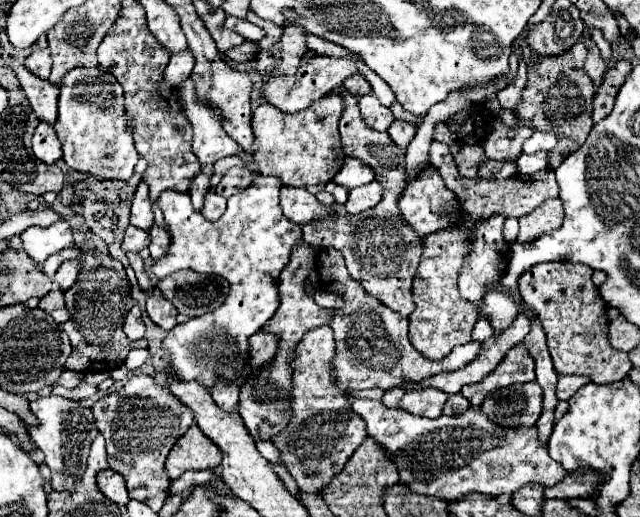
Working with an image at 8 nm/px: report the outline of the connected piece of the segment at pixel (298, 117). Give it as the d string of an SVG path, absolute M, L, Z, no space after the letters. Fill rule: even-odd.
M336 93L322 97L320 101L312 103L308 109L298 111L294 115L282 113L276 107L270 107L268 103L256 107L252 113L252 131L254 131L254 145L252 147L254 147L253 158L257 164L258 173L278 177L283 186L302 187L302 189L310 191L312 195L322 191L326 183L333 180L335 174L342 168L345 160L340 135L338 135L340 115L342 115L342 99L338 99ZM276 139L286 139L286 143L282 143L282 151L278 151Z

